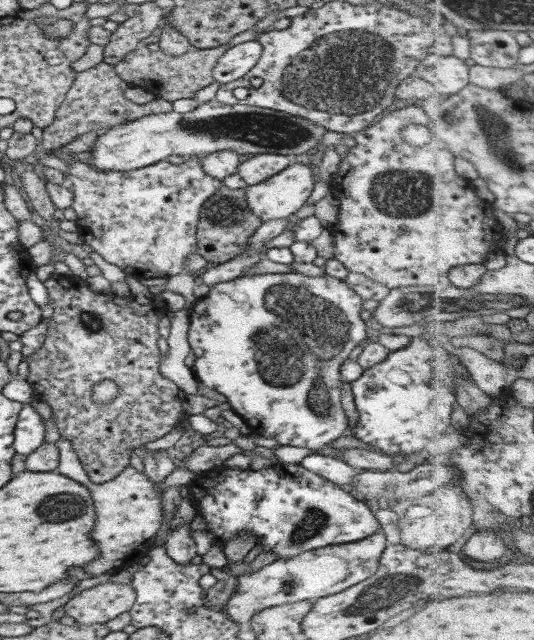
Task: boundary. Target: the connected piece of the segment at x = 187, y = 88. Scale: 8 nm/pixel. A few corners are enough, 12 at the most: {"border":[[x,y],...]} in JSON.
{"border":[[229,45],[171,56],[139,46],[116,73],[170,103],[213,82]]}

